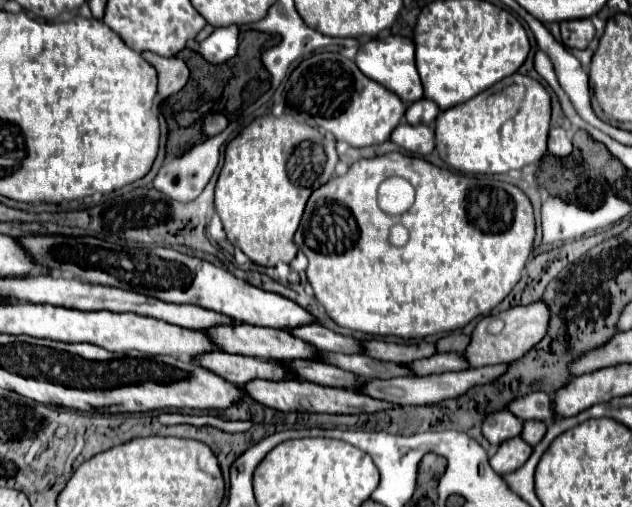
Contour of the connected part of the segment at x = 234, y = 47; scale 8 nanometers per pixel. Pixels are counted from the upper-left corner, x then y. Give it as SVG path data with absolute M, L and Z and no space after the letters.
M228 25L228 27L216 27L212 35L204 43L190 43L194 51L198 51L208 63L226 63L232 59L238 51L238 27Z

